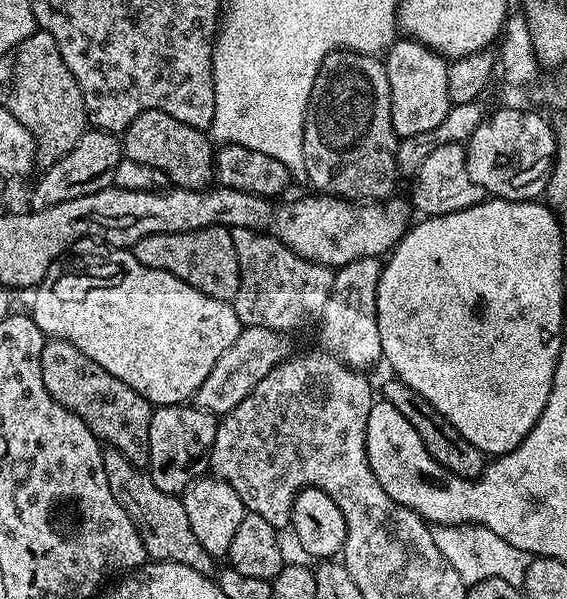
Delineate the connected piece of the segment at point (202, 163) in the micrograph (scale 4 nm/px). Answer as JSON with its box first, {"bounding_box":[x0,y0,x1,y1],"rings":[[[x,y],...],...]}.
{"bounding_box":[121,110,215,188],"rings":[[[148,110],[136,118],[121,133],[122,155],[132,162],[144,162],[144,166],[156,166],[166,175],[171,185],[179,188],[208,188],[214,180],[215,145],[203,129],[193,128],[172,114],[160,110]]]}

